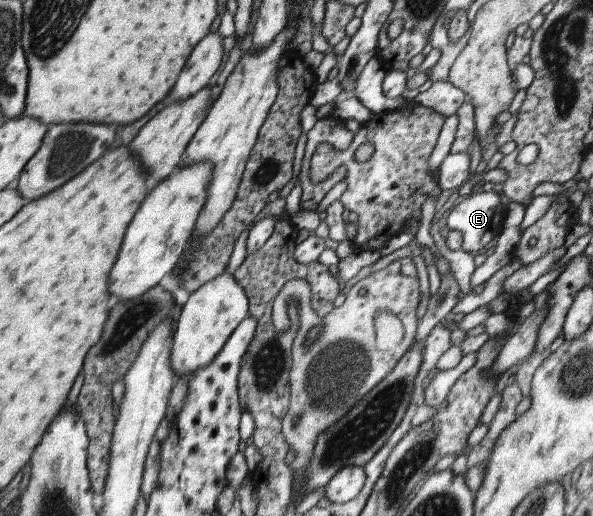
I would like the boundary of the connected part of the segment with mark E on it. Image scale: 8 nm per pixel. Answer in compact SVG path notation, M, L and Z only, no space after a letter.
M480 189L458 201L445 218L445 228L459 232L461 250L477 252L500 232L506 201L492 189Z

